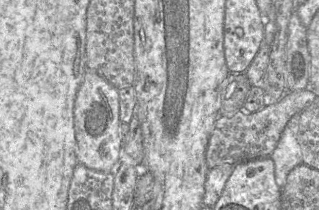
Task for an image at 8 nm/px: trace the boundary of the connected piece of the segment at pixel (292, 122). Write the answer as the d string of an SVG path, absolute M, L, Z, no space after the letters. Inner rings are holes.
M300 113L295 114L286 124L277 147L270 155L275 164L275 179L282 189L287 181L288 174L303 163L303 156L297 133L300 122Z

